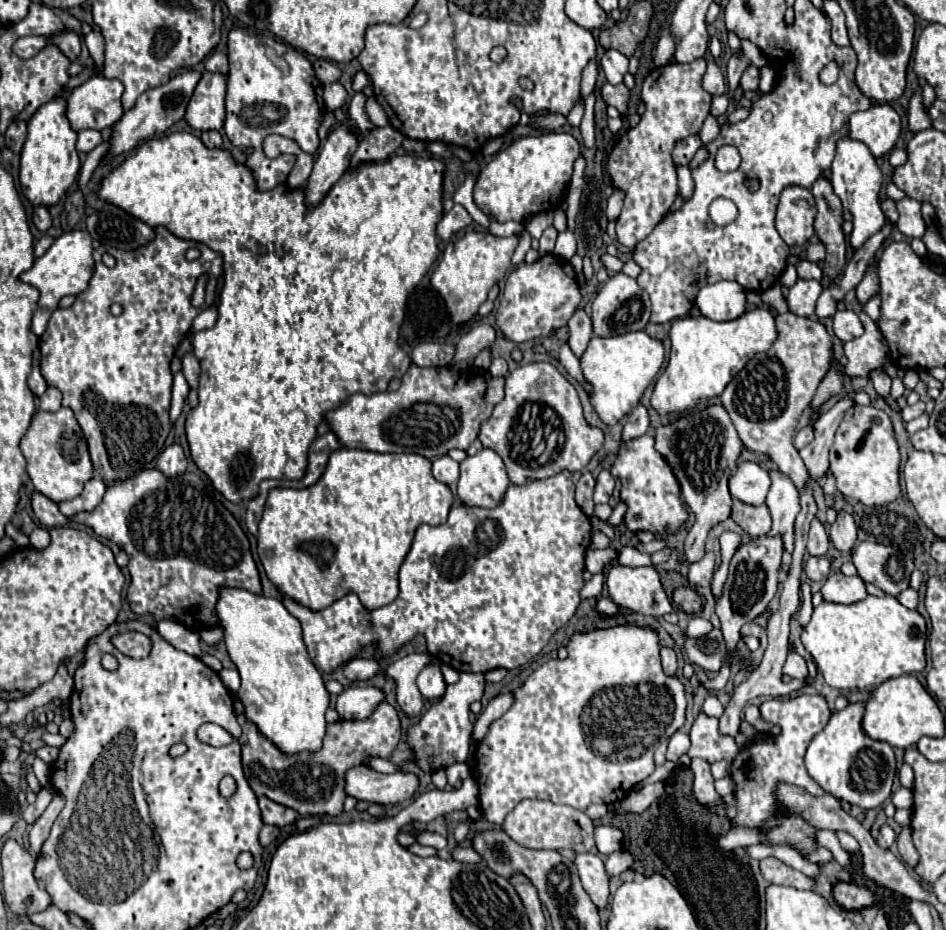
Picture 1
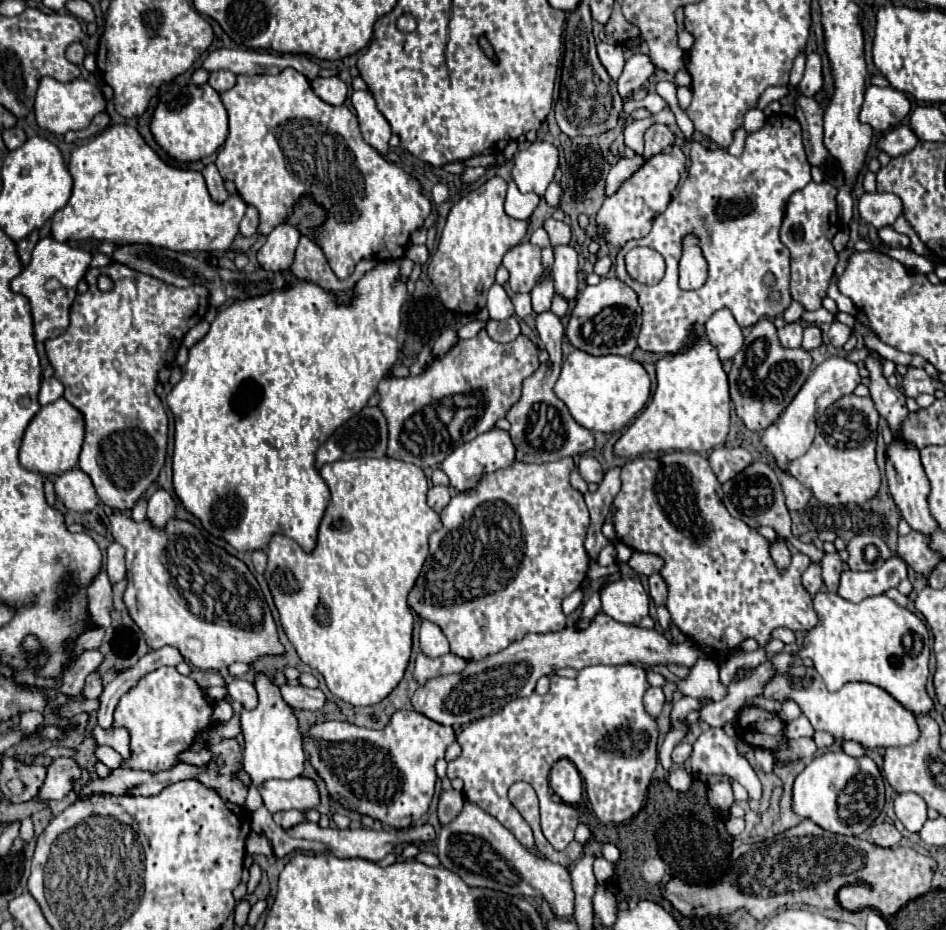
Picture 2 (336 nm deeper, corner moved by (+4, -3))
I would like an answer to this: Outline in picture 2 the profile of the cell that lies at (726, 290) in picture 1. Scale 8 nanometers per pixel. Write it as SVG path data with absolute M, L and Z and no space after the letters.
M719 309L713 317L705 323L709 343L719 351L721 363L735 357L739 347L743 347L743 333L737 321L733 319L729 309Z

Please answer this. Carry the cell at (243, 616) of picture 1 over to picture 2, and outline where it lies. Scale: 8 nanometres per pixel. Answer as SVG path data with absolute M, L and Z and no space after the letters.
M257 673L255 687L259 693L259 705L253 711L241 713L241 731L243 731L243 769L249 773L253 785L249 789L249 795L245 799L245 809L255 811L261 807L259 797L259 785L269 779L293 779L299 777L305 765L305 753L301 747L301 733L297 729L297 719L293 715L293 709L281 699L279 689L275 683L269 681L267 675Z

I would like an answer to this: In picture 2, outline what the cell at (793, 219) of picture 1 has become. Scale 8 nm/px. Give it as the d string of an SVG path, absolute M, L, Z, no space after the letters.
M811 181L801 191L791 195L785 207L785 217L781 225L781 241L791 253L791 295L805 311L815 311L821 307L823 297L827 295L829 281L837 267L837 251L833 249L833 237L839 231L837 217L837 189L823 181Z

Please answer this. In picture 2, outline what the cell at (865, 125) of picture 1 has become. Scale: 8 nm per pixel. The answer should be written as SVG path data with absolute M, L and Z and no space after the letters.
M871 85L865 91L865 101L861 107L861 121L871 125L875 131L889 131L899 125L911 111L911 103L903 91L893 87Z

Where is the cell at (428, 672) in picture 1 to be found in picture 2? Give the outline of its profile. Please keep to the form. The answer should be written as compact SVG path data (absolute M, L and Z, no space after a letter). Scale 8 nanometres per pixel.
M421 621L421 631L419 631L419 643L421 651L429 657L441 657L449 653L449 641L439 629L439 625L431 621Z

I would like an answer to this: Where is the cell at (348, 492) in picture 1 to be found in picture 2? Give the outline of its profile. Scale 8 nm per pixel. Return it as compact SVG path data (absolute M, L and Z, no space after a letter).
M383 457L383 459L349 459L349 461L341 459L341 461L335 461L335 463L323 465L321 467L321 475L327 481L333 497L331 497L331 503L329 503L329 507L325 511L325 517L321 521L319 541L317 541L315 551L307 555L293 539L289 539L285 535L275 535L271 539L271 543L269 543L269 555L267 555L269 561L267 561L265 579L267 579L269 591L273 595L273 603L275 603L277 611L279 611L285 635L293 643L293 647L295 647L297 655L301 657L301 661L307 663L311 669L319 671L325 677L327 689L335 697L339 697L341 701L351 703L351 705L375 705L375 703L383 701L399 685L399 681L405 675L405 669L407 669L407 663L409 663L409 655L411 655L411 635L413 635L413 615L411 615L411 609L407 605L407 595L413 589L413 585L415 585L415 581L417 581L417 577L419 577L419 573L423 569L423 563L425 563L425 559L429 555L427 539L429 539L429 535L433 531L437 531L441 527L441 519L425 501L425 495L427 495L427 489L429 489L427 477L425 477L423 469L419 469L413 463L397 461L397 459L391 459L391 457Z

